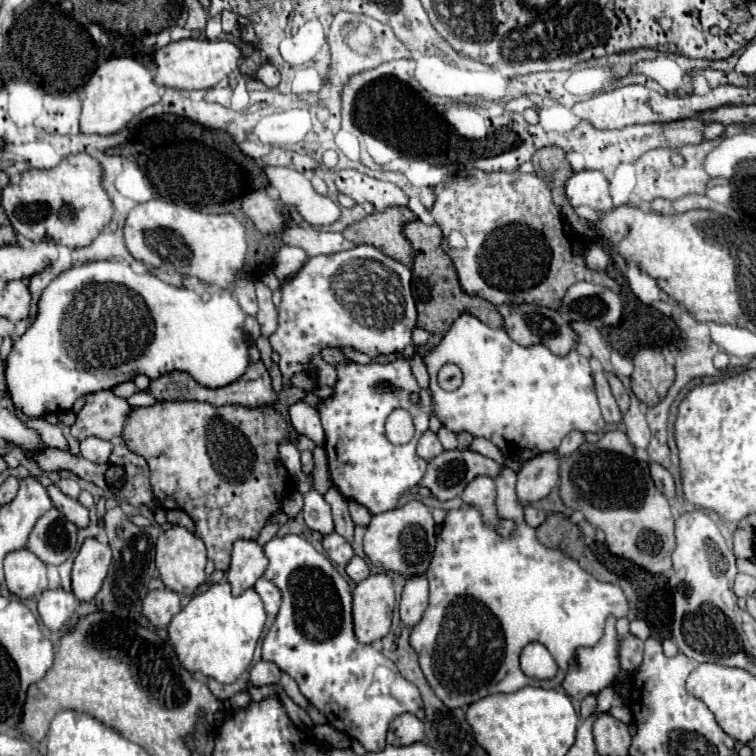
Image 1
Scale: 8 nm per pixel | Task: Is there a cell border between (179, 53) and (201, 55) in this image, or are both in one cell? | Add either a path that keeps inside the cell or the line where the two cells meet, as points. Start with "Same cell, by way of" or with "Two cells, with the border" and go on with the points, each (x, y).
Same cell, by way of (190, 61)

